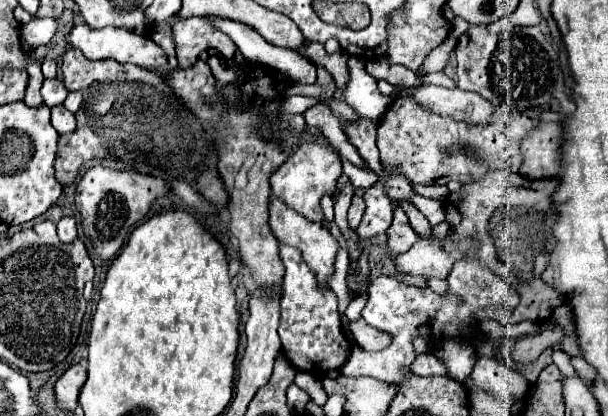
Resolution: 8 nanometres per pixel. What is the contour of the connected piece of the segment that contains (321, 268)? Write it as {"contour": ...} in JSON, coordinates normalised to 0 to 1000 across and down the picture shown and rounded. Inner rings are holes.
{"contour":[[[446,469],[446,478],[442,478],[442,550],[446,550],[446,560],[449,560],[462,584],[479,589],[479,594],[488,594],[488,599],[498,608],[502,632],[518,651],[521,671],[525,671],[528,680],[538,680],[541,661],[548,656],[548,627],[551,627],[554,599],[558,599],[554,575],[541,560],[538,546],[531,546],[528,536],[515,536],[515,531],[502,526],[502,522],[492,517],[485,502],[472,498],[462,474]]]}

